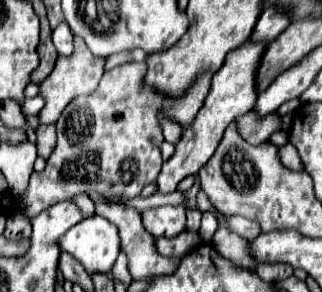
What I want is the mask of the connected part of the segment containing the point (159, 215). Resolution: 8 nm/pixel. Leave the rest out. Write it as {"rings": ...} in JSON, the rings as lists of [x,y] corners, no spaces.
{"rings":[[[164,205],[142,213],[146,231],[154,237],[176,237],[186,229],[186,209],[182,205]]]}

